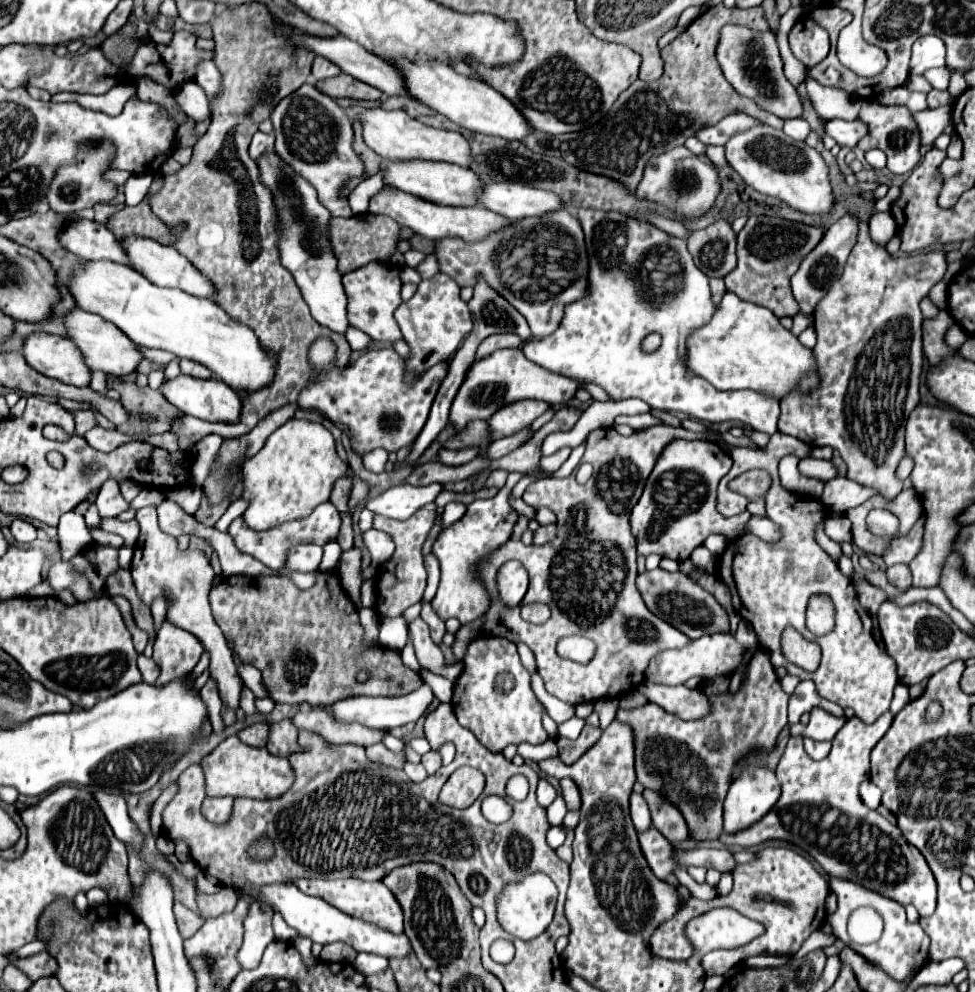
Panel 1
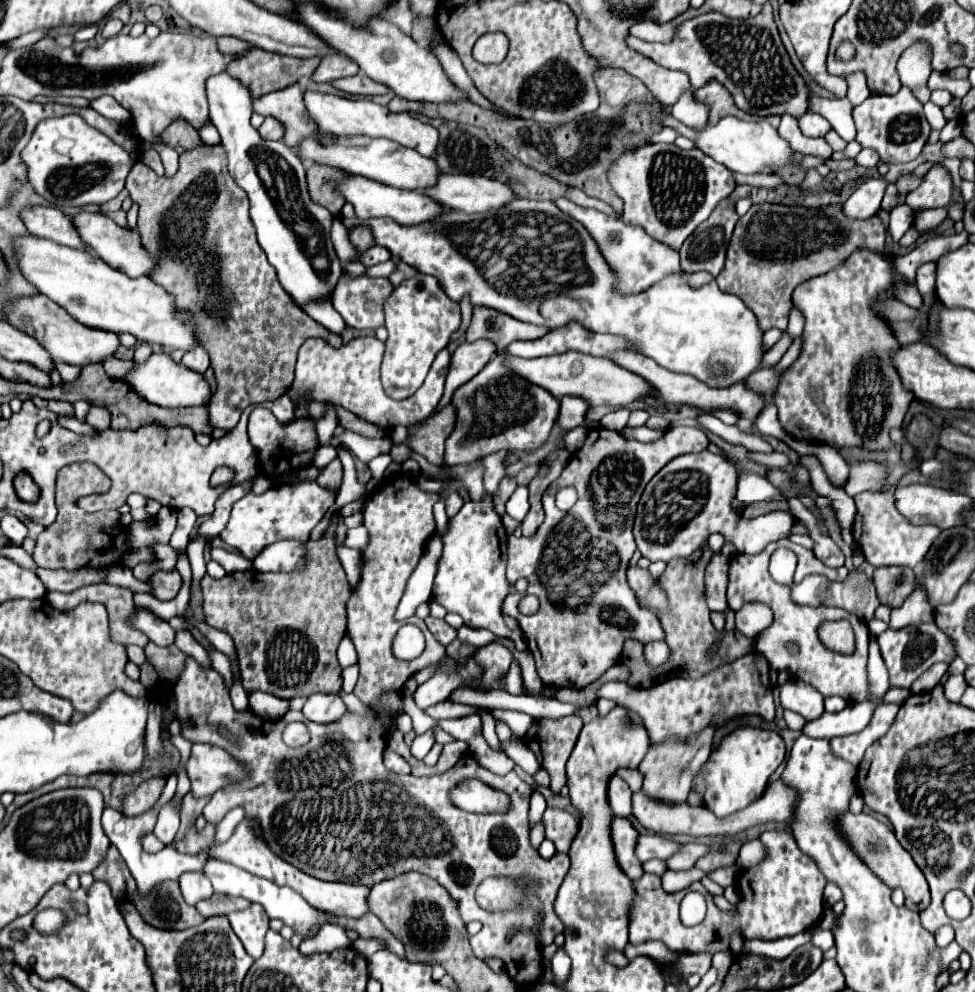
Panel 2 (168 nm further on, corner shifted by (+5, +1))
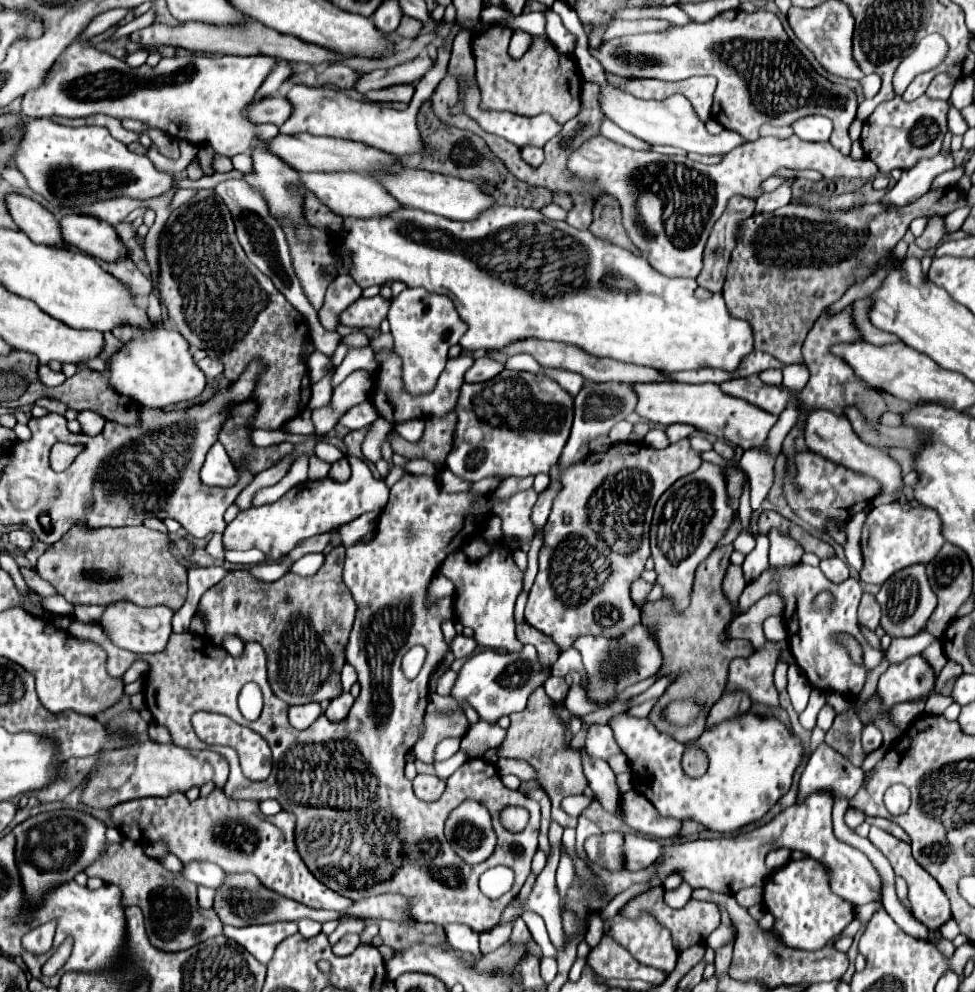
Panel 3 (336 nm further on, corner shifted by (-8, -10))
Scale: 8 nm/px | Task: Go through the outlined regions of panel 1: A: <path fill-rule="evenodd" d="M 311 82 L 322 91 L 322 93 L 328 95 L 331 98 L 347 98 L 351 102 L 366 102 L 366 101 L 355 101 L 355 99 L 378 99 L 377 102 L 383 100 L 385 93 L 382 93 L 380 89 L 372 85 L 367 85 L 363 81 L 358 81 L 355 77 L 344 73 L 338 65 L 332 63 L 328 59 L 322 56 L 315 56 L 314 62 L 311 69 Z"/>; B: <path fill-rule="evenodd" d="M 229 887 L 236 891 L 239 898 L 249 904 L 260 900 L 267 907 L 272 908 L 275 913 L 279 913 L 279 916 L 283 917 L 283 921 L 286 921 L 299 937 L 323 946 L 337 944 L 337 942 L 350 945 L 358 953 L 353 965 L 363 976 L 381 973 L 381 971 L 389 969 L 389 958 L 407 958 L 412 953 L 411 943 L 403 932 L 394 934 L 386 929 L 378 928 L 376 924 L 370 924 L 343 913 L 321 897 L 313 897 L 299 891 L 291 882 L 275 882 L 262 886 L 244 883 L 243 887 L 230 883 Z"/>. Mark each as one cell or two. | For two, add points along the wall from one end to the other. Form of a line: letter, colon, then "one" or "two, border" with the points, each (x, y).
A: two, border (343, 72), (336, 76), (322, 78), (314, 83)
B: two, border (358, 953), (360, 951), (373, 952), (388, 958)

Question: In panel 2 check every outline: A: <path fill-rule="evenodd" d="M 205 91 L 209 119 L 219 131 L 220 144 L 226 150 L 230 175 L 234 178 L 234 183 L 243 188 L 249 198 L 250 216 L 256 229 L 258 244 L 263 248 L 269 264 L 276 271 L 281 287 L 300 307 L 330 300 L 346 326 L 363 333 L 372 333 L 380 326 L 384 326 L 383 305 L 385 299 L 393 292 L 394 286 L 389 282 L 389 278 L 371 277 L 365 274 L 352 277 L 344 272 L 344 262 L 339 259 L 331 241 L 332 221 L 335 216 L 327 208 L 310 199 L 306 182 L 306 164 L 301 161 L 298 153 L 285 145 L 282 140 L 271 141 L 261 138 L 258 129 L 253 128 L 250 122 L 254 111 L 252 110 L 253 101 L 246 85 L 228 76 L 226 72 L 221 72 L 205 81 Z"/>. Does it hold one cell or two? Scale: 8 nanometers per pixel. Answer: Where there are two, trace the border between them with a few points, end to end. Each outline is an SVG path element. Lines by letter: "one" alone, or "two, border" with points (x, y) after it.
A: two, border (344, 272), (338, 278), (330, 299)

